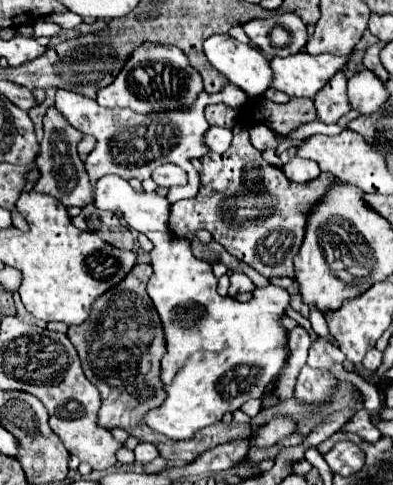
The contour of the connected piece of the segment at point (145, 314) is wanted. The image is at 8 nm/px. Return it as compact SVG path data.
M134 265L134 269L112 289L100 295L90 309L90 317L80 325L68 327L68 337L78 351L82 361L82 369L88 381L100 391L100 411L98 411L98 425L112 431L116 427L124 429L128 435L136 437L138 441L152 443L160 457L174 461L194 461L200 453L232 441L250 437L252 427L240 423L216 423L206 429L204 441L172 441L152 433L146 425L142 425L140 417L160 405L164 401L164 391L160 385L160 359L164 355L164 331L160 325L160 317L146 293L148 277L152 275L150 265Z

